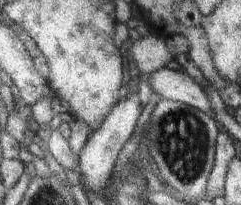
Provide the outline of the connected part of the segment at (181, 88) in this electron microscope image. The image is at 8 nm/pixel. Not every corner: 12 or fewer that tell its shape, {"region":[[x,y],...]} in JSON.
{"region":[[162,68],[146,78],[162,99],[217,119],[204,88],[184,71]]}

